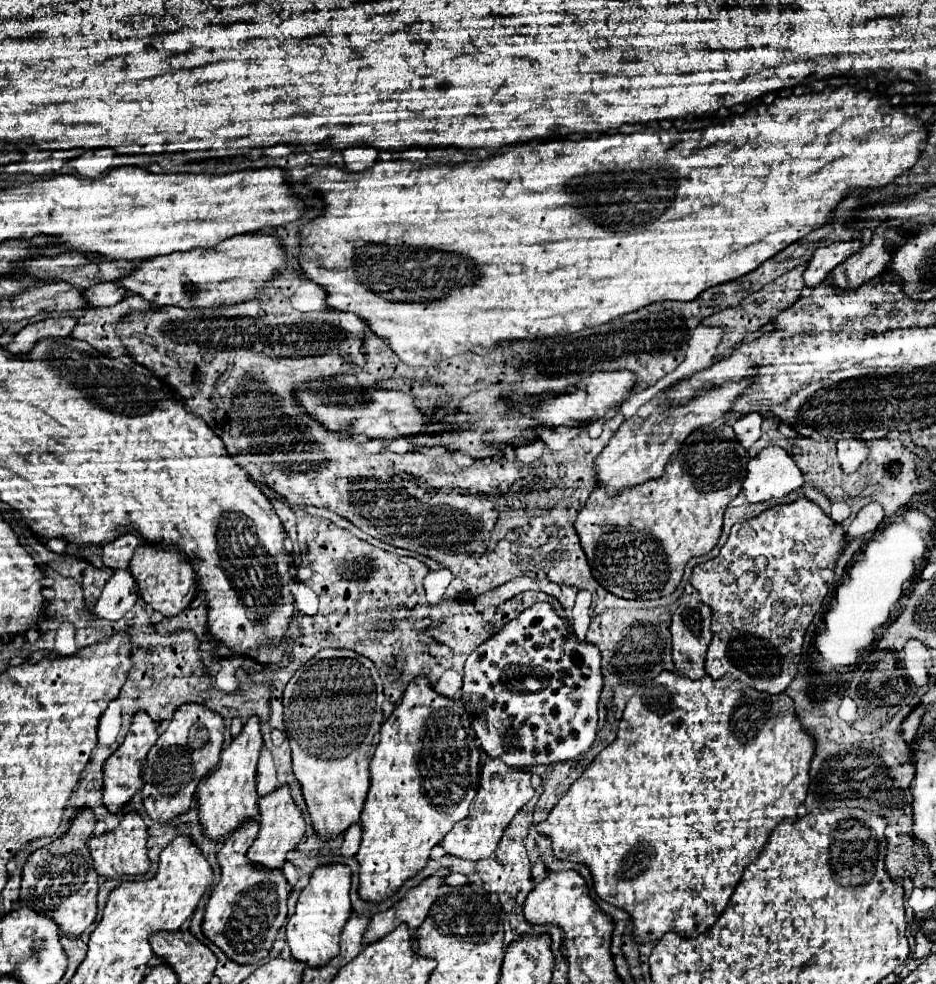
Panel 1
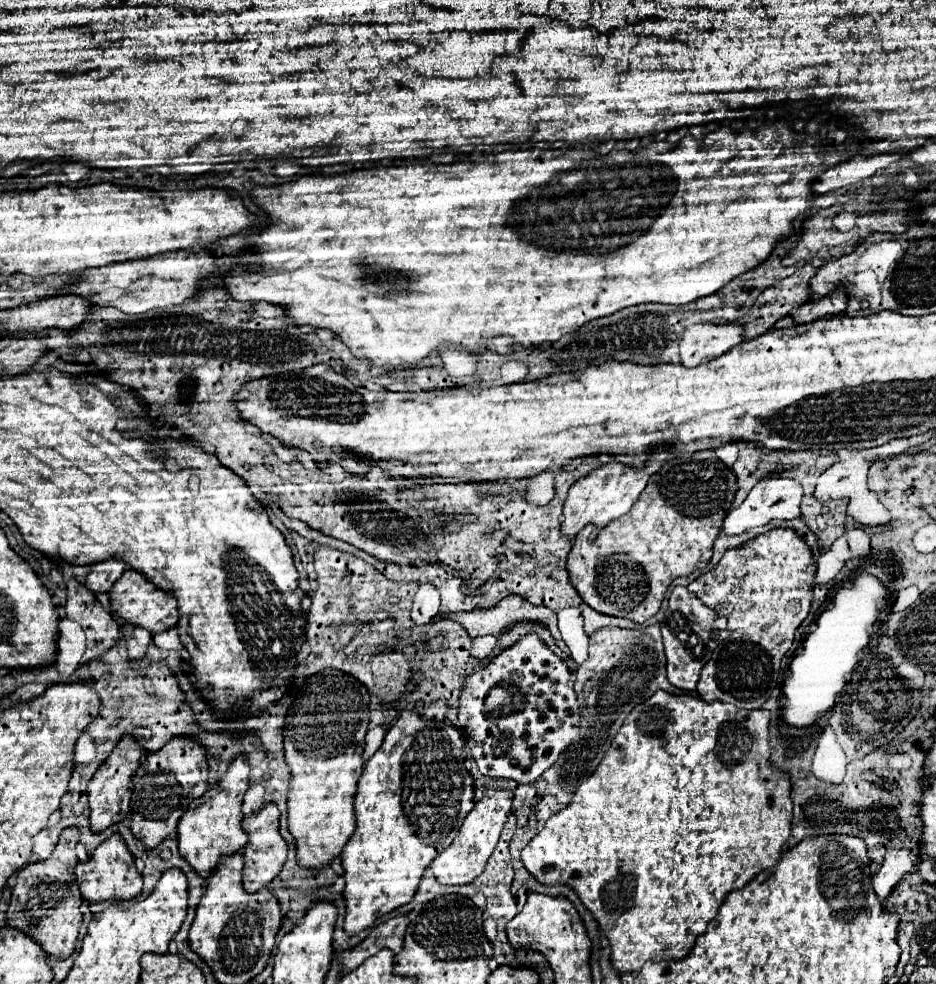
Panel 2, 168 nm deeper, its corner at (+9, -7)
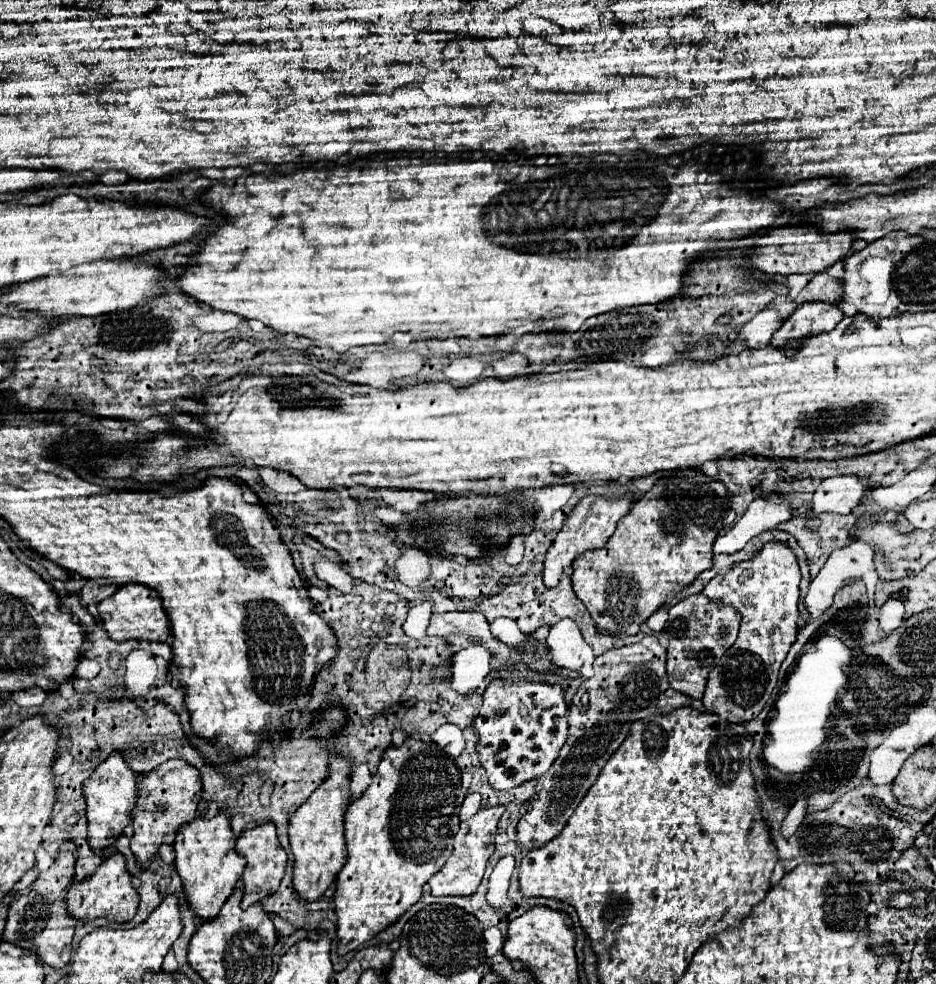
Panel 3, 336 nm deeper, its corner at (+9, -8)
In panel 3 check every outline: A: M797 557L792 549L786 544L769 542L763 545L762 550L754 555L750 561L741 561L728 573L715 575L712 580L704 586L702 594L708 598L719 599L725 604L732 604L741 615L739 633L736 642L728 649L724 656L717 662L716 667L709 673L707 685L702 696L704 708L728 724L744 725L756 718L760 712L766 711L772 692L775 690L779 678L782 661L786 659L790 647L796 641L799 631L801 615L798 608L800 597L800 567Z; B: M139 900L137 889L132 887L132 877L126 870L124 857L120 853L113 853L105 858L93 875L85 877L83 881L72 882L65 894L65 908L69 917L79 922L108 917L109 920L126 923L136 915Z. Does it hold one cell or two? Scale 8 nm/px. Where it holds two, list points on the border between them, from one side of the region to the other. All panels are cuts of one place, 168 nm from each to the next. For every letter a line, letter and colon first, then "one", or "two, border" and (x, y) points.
A: one
B: one

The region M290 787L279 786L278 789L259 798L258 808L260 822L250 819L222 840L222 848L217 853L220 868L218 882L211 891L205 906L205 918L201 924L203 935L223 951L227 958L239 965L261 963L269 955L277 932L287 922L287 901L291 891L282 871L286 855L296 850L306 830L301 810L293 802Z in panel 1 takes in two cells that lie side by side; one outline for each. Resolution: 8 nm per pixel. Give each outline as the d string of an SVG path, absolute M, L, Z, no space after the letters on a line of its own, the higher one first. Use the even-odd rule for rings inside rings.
M287 785L279 786L273 793L259 798L258 808L261 819L258 834L246 854L249 862L258 868L282 869L286 863L286 855L291 850L296 850L297 844L304 836L306 823L301 810L293 802L289 788Z
M250 819L221 841L222 848L217 853L220 876L218 882L213 883L215 887L213 887L208 898L209 900L206 903L205 918L201 924L203 935L209 941L212 941L216 947L219 947L231 961L244 966L248 963L261 963L269 955L273 947L273 941L276 941L277 932L288 920L287 901L291 891L291 887L288 886L282 869L258 868L247 859L247 851L249 846L253 845L258 829L259 822Z

